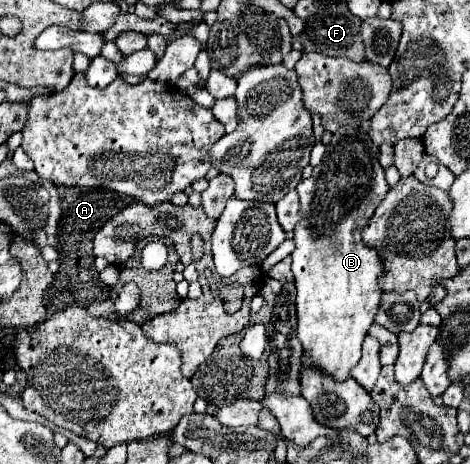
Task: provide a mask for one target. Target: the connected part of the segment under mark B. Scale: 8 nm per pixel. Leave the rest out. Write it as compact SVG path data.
M339 128L333 132L331 144L325 148L323 160L313 168L313 176L297 184L297 194L301 198L301 216L303 220L295 226L295 252L293 256L293 274L297 288L297 320L299 320L299 340L305 352L311 352L311 364L331 374L337 380L345 380L351 368L361 358L361 344L367 336L369 326L373 324L375 312L381 302L379 278L383 276L383 264L373 246L367 246L361 238L361 230L367 226L375 208L389 192L385 180L385 170L379 164L379 146L367 136L367 132L357 128Z

